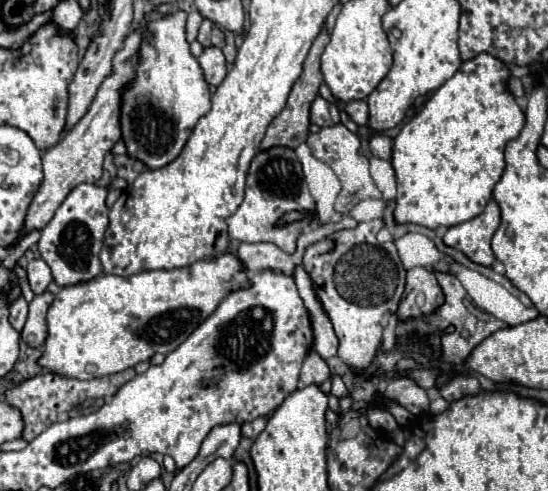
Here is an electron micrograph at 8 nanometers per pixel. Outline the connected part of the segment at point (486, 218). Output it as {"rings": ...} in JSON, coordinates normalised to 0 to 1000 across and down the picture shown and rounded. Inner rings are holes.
{"rings":[[[896,407],[885,432],[845,456],[823,460],[808,481],[808,493],[838,513],[845,513],[859,534],[878,542],[900,542],[903,521],[896,509],[896,481],[911,464],[914,436],[911,420]]]}

